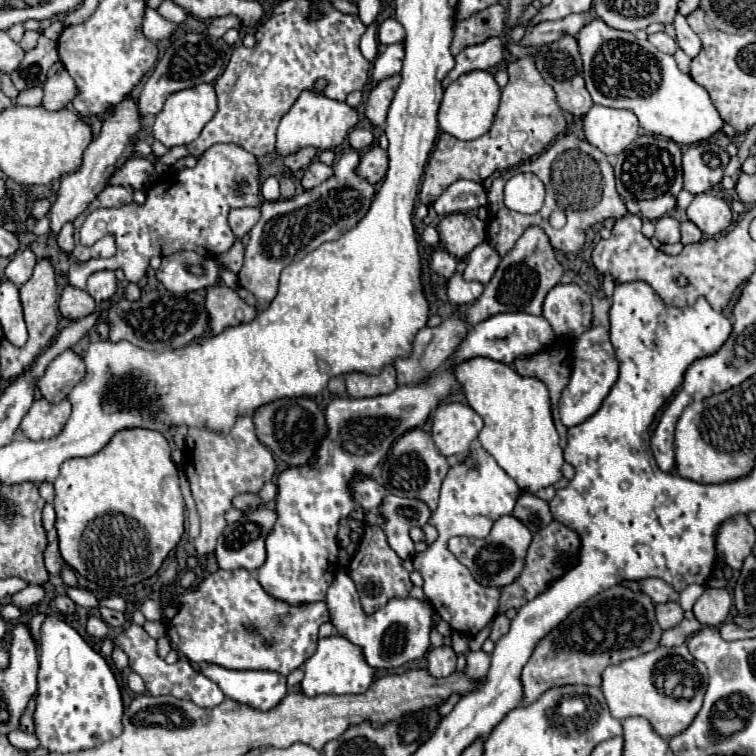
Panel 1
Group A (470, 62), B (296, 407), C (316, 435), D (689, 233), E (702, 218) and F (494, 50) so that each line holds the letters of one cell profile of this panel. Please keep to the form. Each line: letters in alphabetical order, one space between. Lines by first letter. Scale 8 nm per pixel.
A F
B C
D
E

